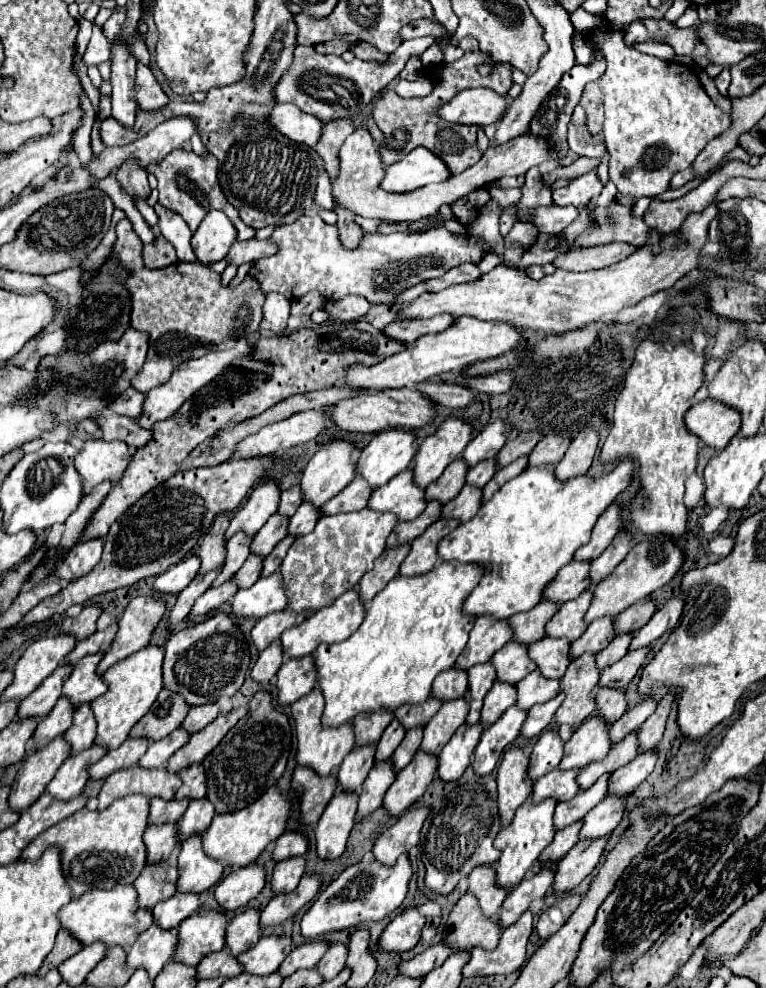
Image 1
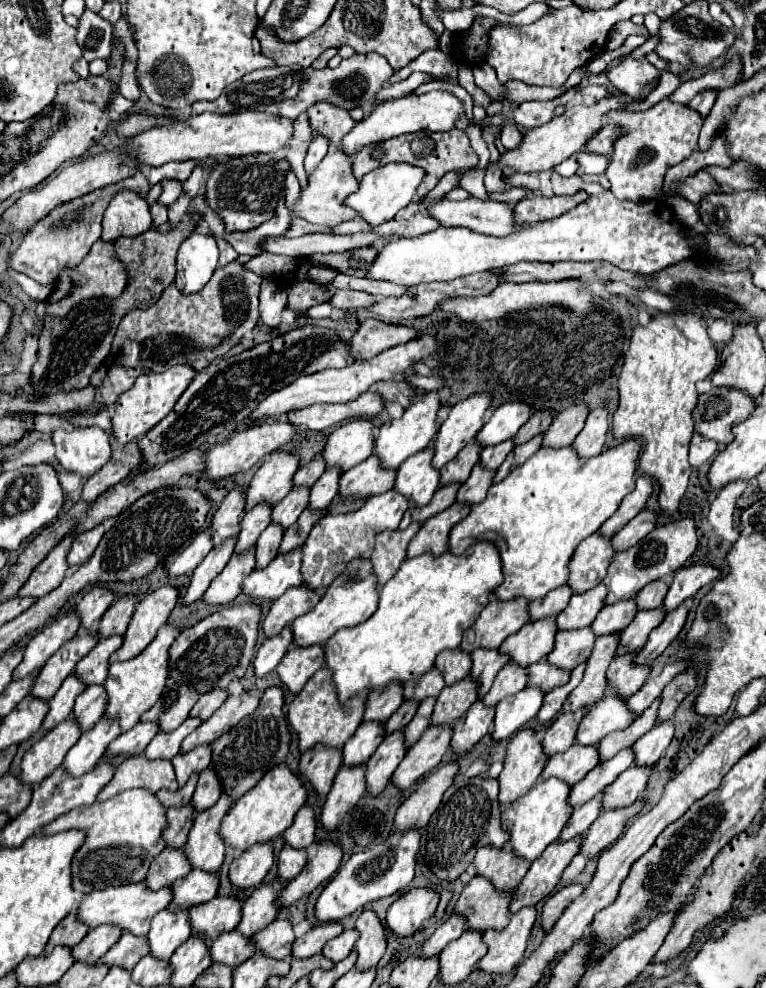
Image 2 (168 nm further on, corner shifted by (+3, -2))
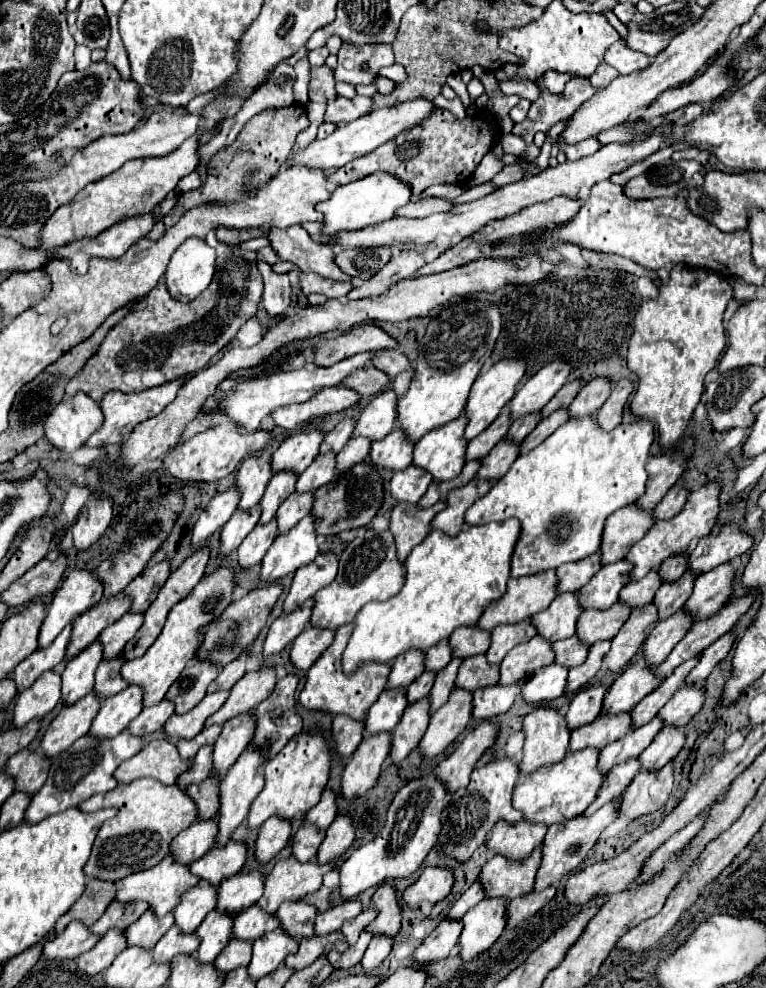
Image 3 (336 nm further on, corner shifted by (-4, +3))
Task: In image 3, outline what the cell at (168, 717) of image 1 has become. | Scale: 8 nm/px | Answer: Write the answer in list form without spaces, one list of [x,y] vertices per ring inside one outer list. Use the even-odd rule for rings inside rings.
[[[191,661],[179,679],[167,691],[167,699],[175,705],[175,713],[191,711],[207,693],[207,687],[217,677],[217,667],[209,661]]]

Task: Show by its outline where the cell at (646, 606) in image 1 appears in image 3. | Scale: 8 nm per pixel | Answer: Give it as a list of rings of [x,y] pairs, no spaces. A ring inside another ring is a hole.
[[[675,555],[675,557],[669,557],[667,561],[663,561],[657,573],[659,573],[661,583],[673,583],[685,571],[687,571],[687,555]]]

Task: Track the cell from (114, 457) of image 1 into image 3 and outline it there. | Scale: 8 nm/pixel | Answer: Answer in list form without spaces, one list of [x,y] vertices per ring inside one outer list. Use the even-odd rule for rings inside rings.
[[[77,393],[73,399],[63,399],[45,421],[45,437],[65,453],[81,449],[91,433],[103,425],[103,411],[91,397]]]

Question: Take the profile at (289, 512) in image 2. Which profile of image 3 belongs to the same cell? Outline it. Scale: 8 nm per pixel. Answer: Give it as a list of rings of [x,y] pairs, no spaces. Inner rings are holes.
[[[335,455],[317,457],[297,479],[295,491],[297,493],[313,493],[315,489],[333,481],[335,475]]]

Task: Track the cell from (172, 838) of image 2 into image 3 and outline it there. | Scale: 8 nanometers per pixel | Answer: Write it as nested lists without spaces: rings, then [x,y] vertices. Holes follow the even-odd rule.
[[[207,777],[199,785],[189,785],[187,795],[197,805],[197,819],[199,821],[207,821],[217,813],[217,809],[219,809],[219,783],[215,781],[215,777]]]

